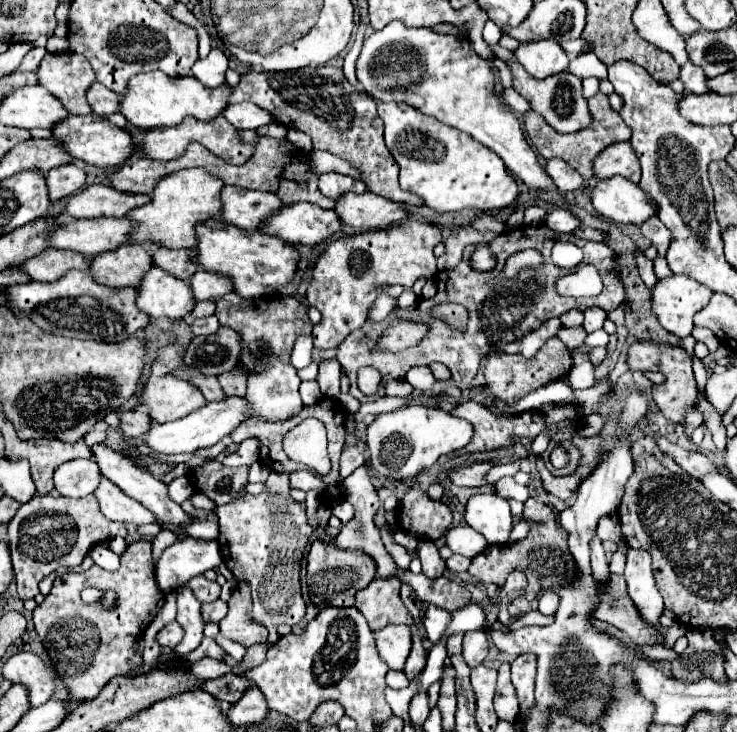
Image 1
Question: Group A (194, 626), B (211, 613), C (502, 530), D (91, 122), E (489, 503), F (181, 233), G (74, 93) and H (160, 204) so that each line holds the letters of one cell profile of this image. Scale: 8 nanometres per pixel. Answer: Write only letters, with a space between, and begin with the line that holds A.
A
B
C E
D
F H
G

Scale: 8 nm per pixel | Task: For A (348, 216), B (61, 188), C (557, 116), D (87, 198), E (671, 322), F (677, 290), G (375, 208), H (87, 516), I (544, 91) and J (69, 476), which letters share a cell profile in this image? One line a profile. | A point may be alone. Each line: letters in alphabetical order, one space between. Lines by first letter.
A G
B
C I
D
E F
H
J

